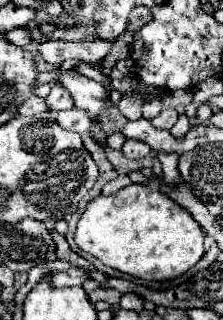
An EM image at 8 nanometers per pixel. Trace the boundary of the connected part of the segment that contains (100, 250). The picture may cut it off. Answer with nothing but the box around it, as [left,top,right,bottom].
[75,184,205,280]

